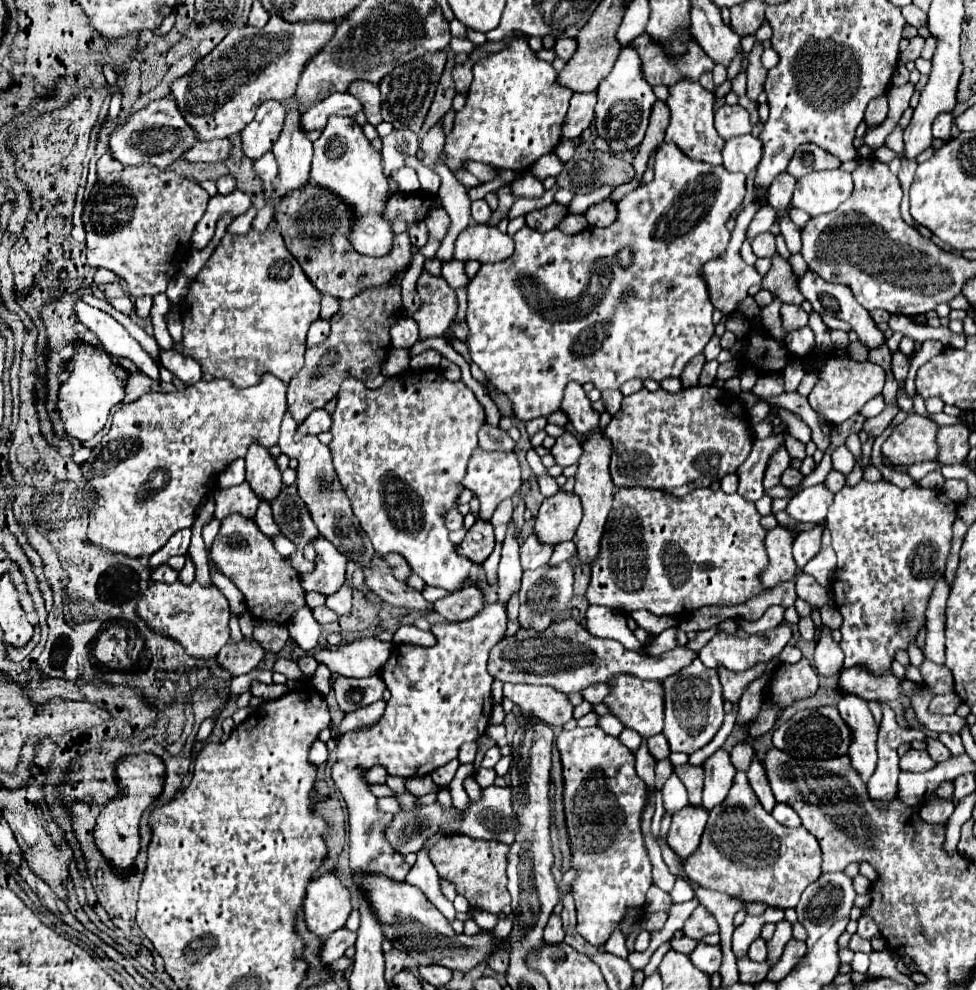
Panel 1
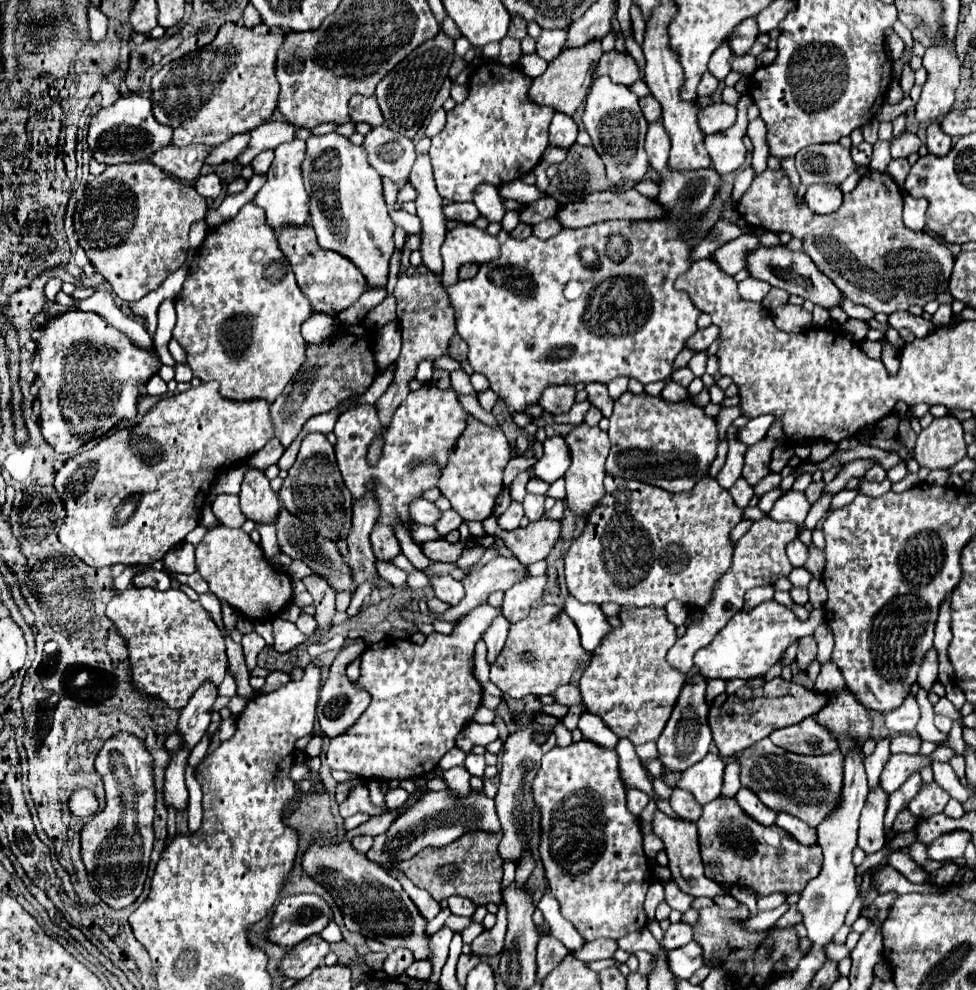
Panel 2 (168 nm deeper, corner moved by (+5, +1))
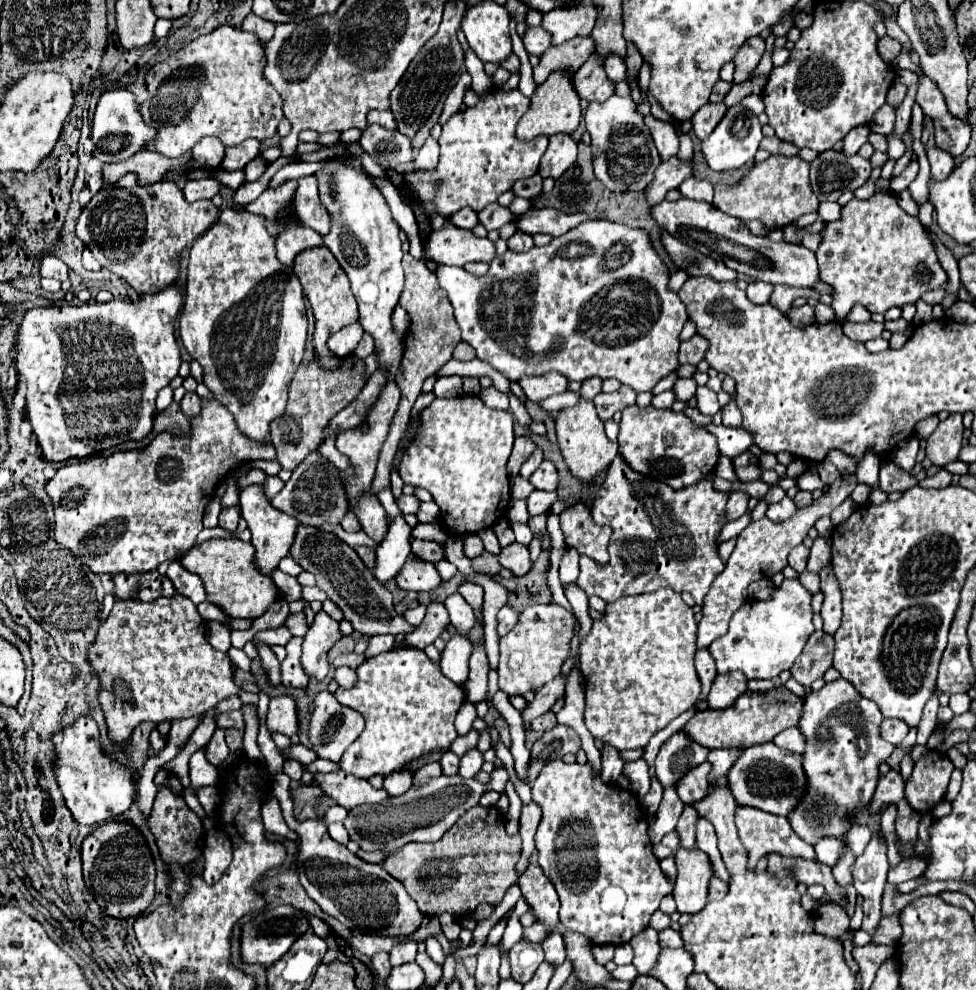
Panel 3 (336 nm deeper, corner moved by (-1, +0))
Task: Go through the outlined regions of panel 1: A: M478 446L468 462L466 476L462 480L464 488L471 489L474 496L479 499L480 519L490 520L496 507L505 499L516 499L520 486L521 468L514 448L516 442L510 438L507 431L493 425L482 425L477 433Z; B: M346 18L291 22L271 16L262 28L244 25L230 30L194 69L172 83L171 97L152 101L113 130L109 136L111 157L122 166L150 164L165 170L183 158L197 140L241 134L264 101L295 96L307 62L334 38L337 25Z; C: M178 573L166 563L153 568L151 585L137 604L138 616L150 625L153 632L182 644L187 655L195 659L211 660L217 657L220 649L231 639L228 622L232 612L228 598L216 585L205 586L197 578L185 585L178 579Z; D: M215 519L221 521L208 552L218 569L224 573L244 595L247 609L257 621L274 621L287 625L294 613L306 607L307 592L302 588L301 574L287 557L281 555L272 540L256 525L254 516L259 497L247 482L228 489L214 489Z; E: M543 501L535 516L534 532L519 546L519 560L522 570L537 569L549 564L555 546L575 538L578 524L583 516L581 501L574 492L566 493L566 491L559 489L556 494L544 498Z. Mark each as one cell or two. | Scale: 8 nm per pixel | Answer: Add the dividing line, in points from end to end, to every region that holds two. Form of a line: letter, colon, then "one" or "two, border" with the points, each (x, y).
A: two, border (477, 448), (495, 450), (513, 451)
B: two, border (171, 97), (174, 99), (178, 111), (194, 130), (197, 139)
C: two, border (177, 578), (169, 583), (161, 581), (151, 582)
D: two, border (252, 518), (235, 512), (226, 516), (221, 521)
E: two, border (534, 531), (534, 534), (541, 541), (551, 543), (554, 546)

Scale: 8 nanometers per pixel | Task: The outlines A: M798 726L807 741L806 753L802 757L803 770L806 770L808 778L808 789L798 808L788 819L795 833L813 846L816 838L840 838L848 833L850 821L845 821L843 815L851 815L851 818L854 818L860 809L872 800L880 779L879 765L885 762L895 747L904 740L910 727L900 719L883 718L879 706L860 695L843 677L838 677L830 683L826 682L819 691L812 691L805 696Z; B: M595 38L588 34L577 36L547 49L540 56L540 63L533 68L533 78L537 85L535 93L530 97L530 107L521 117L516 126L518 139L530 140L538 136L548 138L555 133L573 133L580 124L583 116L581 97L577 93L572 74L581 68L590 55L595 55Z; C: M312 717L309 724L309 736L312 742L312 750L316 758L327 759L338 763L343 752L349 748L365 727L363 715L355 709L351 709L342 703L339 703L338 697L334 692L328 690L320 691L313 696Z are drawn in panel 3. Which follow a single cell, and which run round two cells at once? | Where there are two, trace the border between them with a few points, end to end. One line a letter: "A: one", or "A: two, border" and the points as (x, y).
A: two, border (884, 718), (880, 722), (879, 732), (895, 746)
B: two, border (571, 74), (564, 69), (553, 70), (537, 85)
C: one

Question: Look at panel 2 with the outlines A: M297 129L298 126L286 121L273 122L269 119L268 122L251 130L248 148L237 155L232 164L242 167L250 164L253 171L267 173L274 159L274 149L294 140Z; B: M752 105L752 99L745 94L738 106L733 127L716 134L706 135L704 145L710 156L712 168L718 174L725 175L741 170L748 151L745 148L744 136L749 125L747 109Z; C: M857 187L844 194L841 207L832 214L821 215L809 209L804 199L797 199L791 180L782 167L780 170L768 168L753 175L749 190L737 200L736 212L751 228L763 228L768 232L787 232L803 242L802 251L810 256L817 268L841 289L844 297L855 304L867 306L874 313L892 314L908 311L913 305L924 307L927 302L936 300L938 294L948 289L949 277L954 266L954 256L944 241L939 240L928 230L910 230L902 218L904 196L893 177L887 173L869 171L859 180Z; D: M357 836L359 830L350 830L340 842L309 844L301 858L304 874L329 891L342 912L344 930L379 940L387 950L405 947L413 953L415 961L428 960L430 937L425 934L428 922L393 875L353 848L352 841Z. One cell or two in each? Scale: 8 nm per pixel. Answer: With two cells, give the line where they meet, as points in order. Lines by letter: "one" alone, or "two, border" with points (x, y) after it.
A: two, border (273, 149), (261, 151), (250, 163)
B: one
C: one
D: one

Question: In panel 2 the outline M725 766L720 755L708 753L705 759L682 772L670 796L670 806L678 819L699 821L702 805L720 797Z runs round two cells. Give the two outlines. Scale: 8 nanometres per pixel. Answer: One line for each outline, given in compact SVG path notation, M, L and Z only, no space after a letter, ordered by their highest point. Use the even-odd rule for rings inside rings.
M708 753L705 759L686 768L676 785L681 790L691 792L698 804L708 804L720 797L725 766L720 755Z
M672 788L670 796L671 807L679 816L678 819L685 819L686 821L696 823L699 821L702 813L702 805L698 804L691 792L681 790L681 788Z

